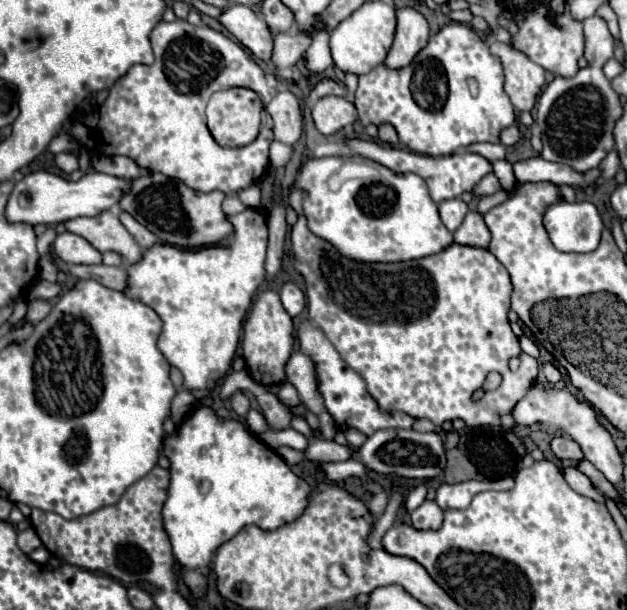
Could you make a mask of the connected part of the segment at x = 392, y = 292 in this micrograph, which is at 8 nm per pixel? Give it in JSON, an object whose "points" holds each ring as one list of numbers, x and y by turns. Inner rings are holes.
{"points":[[301,214,297,224,291,230,291,244,293,244,293,254,295,254,295,270,301,272,305,276,305,284,307,284,307,310,309,310,309,318,325,332,325,336,331,340,331,344,335,346,335,350,341,354,341,358,347,362,347,366,351,366,365,382,367,382,367,392,377,400,381,410,401,410,413,418,427,418,431,420,435,426,441,426,447,420,455,420,461,418,467,426,477,428,477,426,499,426,501,424,501,416,503,414,511,414,511,410,515,408,515,404,525,396,525,392,529,392,533,388,533,382,539,376,539,362,525,354,519,346,519,338,513,334,511,326,509,326,509,310,511,310,511,292,513,292,513,284,509,280,509,272,505,270,505,266,487,250,487,248,469,248,463,244,451,244,449,248,445,248,439,254,433,256,425,256,419,260,409,260,409,262,395,262,395,264,359,264,353,262,345,256,341,256,327,240,315,236,309,228,307,228,307,220],[517,358,519,366,515,370,511,370,509,360],[489,372,499,372,501,374,501,384,499,388,485,392,485,396,479,402,471,400,471,394,483,386,485,378]]}

